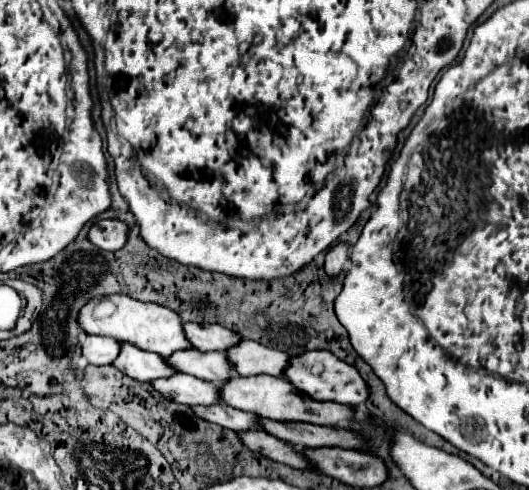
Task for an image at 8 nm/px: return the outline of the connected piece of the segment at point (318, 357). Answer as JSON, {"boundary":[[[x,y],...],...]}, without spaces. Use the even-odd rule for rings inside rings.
{"boundary":[[[309,351],[291,359],[291,367],[285,371],[285,377],[305,395],[313,397],[315,401],[335,401],[347,405],[361,405],[369,397],[369,387],[359,375],[359,371],[337,359],[331,351]]]}

